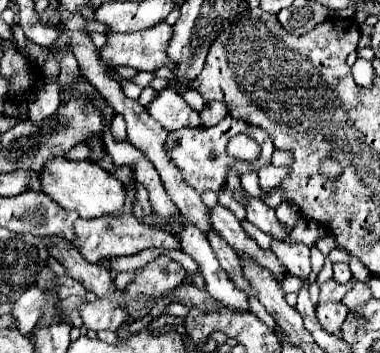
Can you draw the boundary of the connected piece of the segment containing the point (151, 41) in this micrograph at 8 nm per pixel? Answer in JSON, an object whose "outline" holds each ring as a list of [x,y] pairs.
{"outline":[[[159,23],[151,29],[135,33],[109,33],[107,43],[99,49],[107,69],[127,65],[137,71],[153,71],[163,65],[173,69],[165,51],[173,37],[173,27],[169,23]]]}

